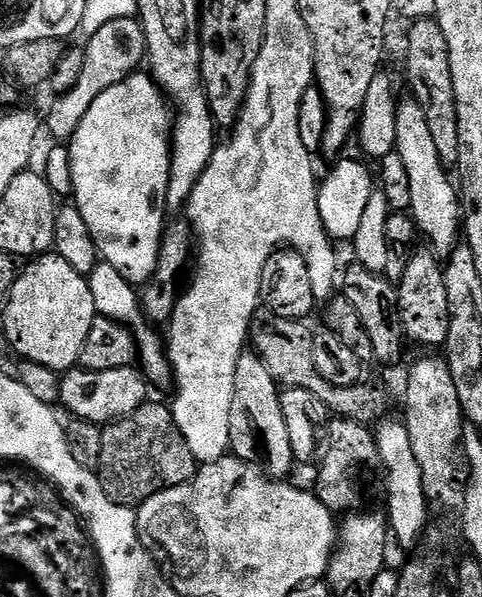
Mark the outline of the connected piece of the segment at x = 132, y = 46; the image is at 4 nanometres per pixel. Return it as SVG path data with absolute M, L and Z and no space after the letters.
M138 18L117 19L101 26L97 32L86 40L87 47L83 51L83 64L81 65L81 77L77 77L77 85L73 89L62 92L59 99L51 107L47 119L45 115L45 127L51 130L55 141L69 141L77 133L81 121L85 121L85 113L89 113L93 101L105 93L105 89L113 89L121 81L125 81L130 75L136 74L139 67L144 66L147 59L147 38L143 32L142 22Z

